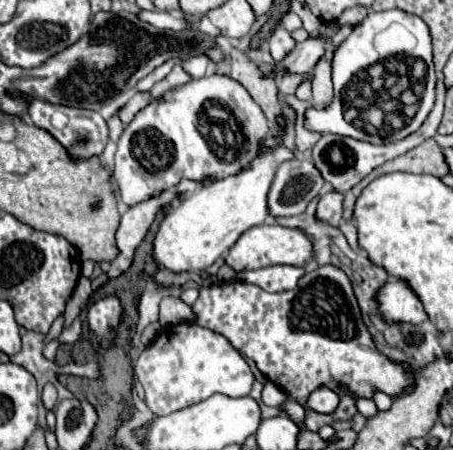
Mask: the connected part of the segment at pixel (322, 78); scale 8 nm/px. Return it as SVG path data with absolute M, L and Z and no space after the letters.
M325 53L325 57L317 63L313 71L313 105L325 109L333 101L333 81L331 81L331 59L333 53Z

